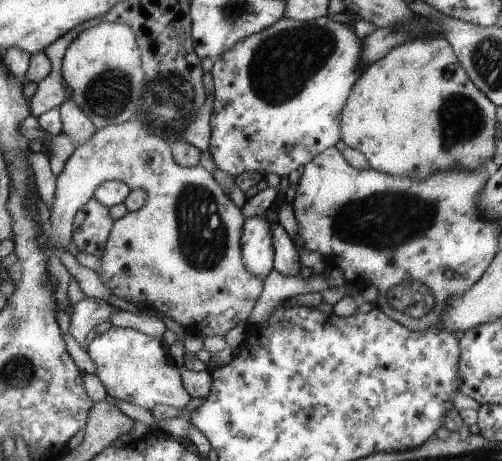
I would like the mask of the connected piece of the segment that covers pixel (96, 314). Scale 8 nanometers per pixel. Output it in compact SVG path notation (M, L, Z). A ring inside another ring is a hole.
M87 297L74 305L70 333L80 343L85 344L88 335L98 329L100 323L112 319L117 308L104 299Z

